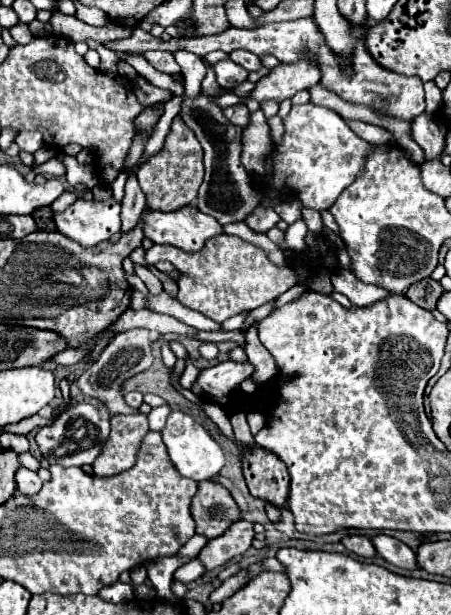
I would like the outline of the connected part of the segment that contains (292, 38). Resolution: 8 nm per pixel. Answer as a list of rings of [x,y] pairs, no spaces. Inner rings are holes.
[[[302,17],[302,19],[294,19],[294,21],[284,21],[284,23],[266,23],[264,27],[258,29],[236,29],[230,27],[226,29],[222,35],[206,35],[206,37],[192,37],[192,39],[170,39],[170,41],[162,41],[154,35],[150,35],[148,31],[134,27],[134,35],[130,35],[130,39],[116,39],[116,41],[106,41],[102,43],[106,49],[116,51],[116,53],[146,53],[148,49],[162,49],[162,51],[178,51],[178,49],[186,49],[186,51],[194,51],[196,55],[206,55],[210,51],[222,49],[226,53],[236,51],[236,49],[246,49],[252,51],[260,57],[264,55],[274,55],[280,63],[296,63],[300,59],[308,59],[314,61],[316,67],[321,72],[321,80],[319,84],[324,86],[328,91],[336,93],[338,97],[342,97],[348,103],[354,105],[366,105],[372,107],[378,115],[382,117],[394,117],[394,119],[402,119],[402,121],[414,121],[418,115],[424,113],[424,89],[422,89],[422,81],[418,77],[406,77],[394,71],[384,69],[382,65],[378,65],[372,55],[366,51],[366,35],[368,35],[368,27],[356,27],[354,23],[350,23],[350,33],[356,37],[356,45],[354,51],[350,55],[350,69],[352,73],[346,73],[340,57],[326,45],[326,37],[322,35],[318,23],[314,23],[314,17]]]

